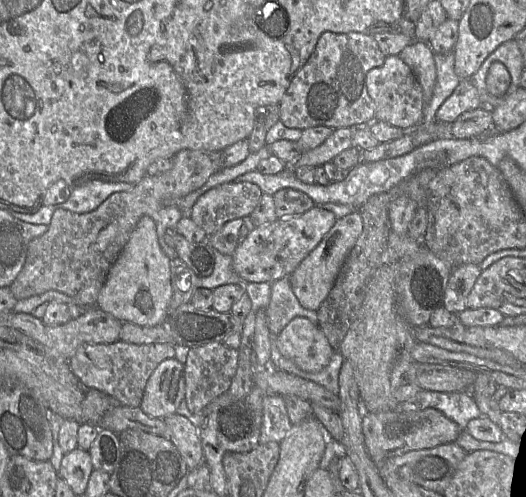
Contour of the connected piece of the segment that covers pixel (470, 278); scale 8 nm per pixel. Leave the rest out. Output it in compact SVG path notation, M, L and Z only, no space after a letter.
M478 264L456 266L450 276L445 297L445 307L455 313L468 308L467 299L482 270Z

